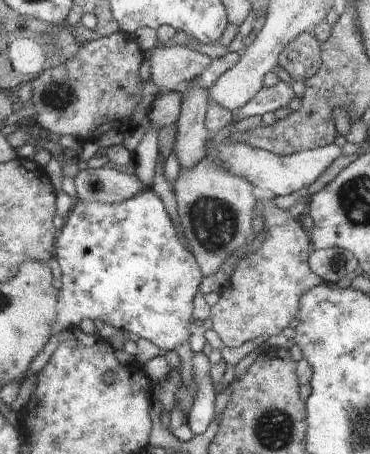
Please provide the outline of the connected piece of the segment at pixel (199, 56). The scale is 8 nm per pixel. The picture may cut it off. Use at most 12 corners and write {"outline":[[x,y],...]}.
{"outline":[[188,46],[151,49],[151,80],[174,92],[212,63]]}

